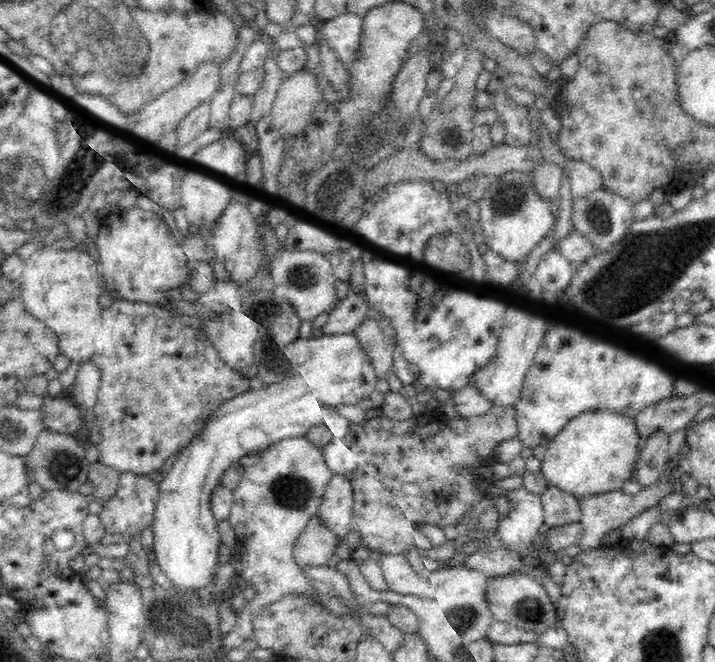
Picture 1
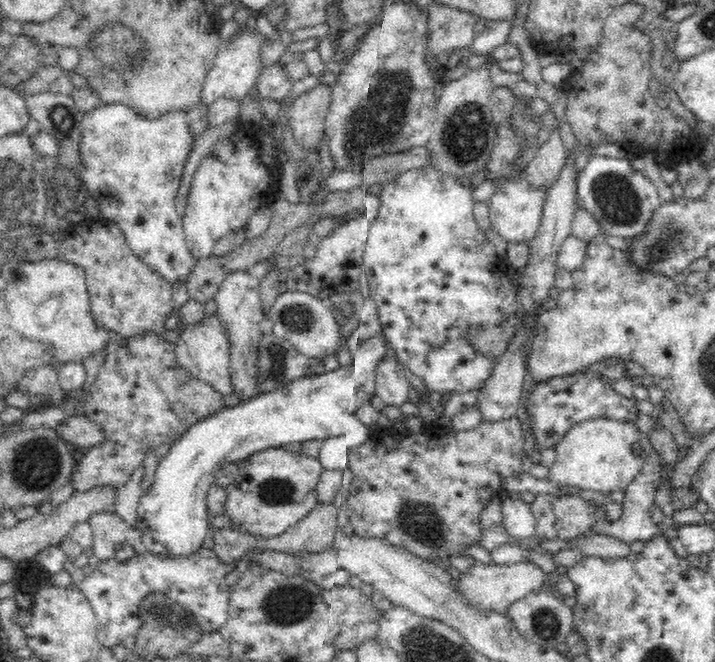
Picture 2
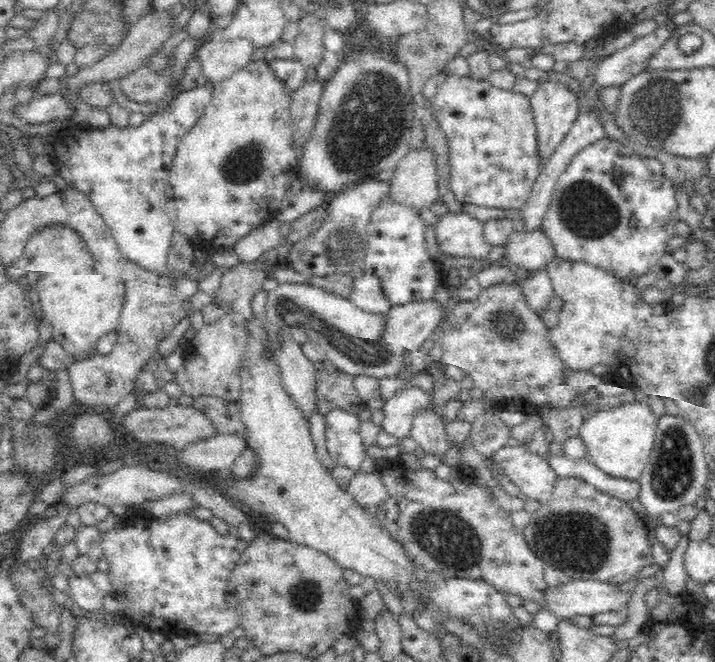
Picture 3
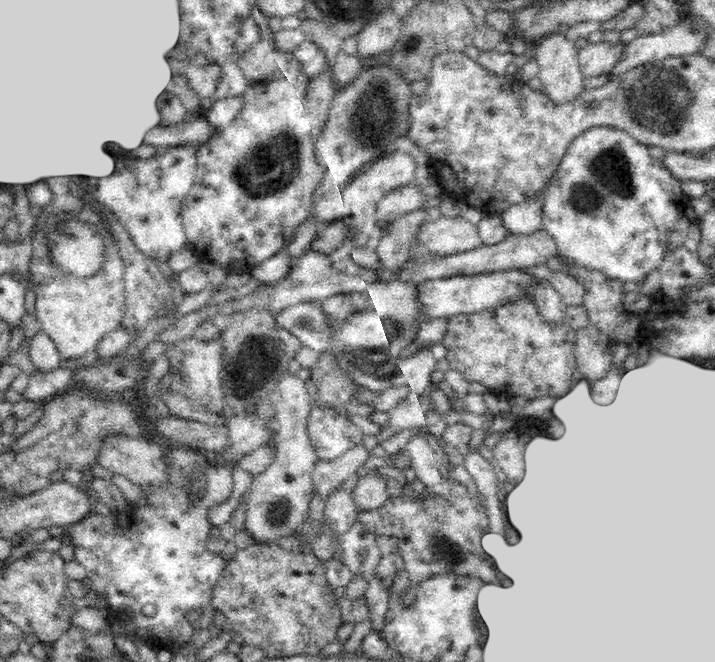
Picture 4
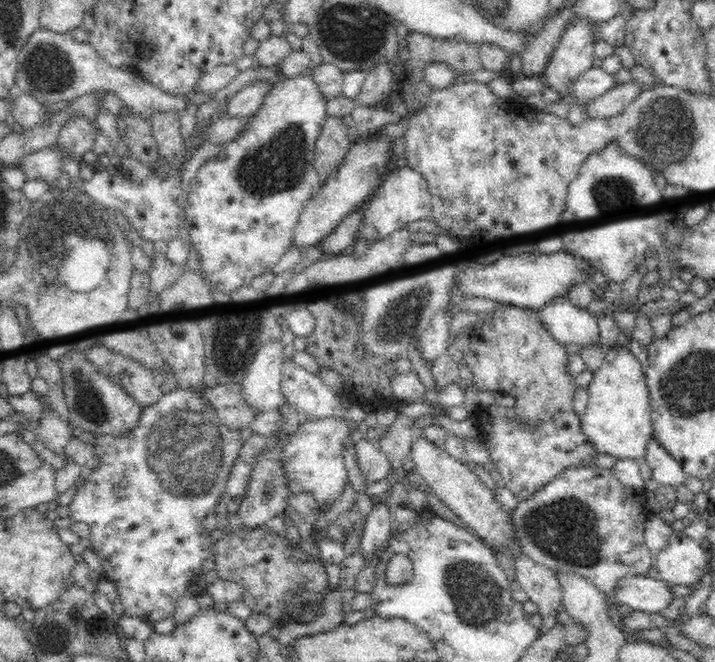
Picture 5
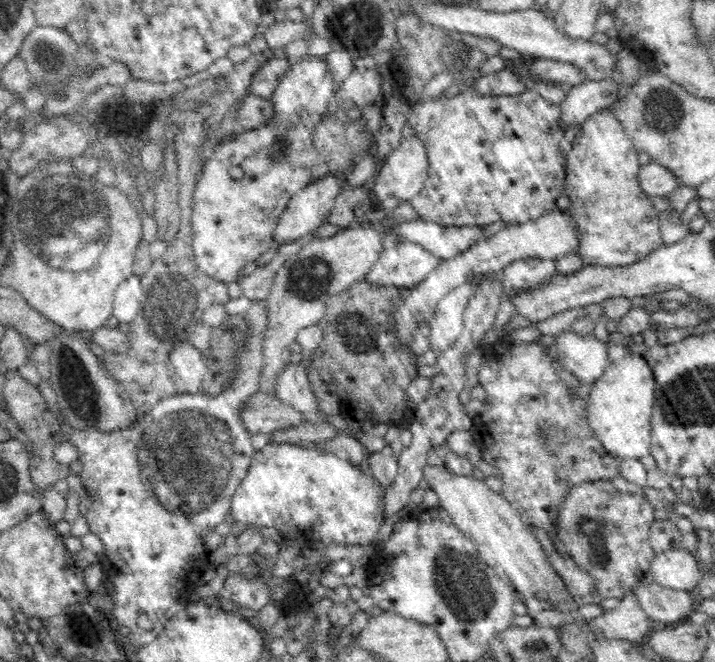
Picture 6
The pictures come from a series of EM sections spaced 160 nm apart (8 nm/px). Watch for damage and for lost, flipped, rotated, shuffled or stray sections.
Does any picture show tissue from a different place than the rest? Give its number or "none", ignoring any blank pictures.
none

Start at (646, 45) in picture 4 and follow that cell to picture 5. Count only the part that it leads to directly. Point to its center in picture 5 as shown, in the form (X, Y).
(616, 100)

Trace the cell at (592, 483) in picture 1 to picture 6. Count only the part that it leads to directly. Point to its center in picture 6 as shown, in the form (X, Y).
(620, 411)

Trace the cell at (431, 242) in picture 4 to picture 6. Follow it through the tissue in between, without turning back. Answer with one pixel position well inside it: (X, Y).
(402, 264)

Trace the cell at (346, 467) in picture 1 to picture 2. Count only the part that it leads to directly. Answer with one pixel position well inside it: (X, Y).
(339, 453)

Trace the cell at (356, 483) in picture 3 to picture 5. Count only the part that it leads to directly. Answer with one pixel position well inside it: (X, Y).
(375, 466)

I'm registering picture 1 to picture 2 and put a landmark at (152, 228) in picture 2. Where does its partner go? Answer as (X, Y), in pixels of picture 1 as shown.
(154, 186)

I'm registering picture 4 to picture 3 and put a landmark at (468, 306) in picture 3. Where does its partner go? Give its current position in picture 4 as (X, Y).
(476, 294)

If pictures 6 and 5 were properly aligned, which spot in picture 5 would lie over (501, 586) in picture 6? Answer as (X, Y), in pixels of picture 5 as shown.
(500, 580)

